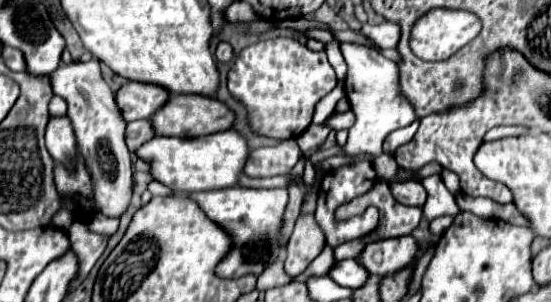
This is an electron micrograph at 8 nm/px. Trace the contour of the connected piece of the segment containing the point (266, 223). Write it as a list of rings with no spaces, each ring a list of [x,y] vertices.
[[[228,187],[218,191],[202,191],[190,193],[190,197],[202,207],[202,211],[222,225],[232,235],[232,251],[220,261],[216,273],[220,277],[242,277],[246,273],[260,275],[262,269],[276,261],[284,259],[286,251],[278,247],[278,229],[284,215],[284,207],[288,203],[286,189],[248,189],[248,187]]]

